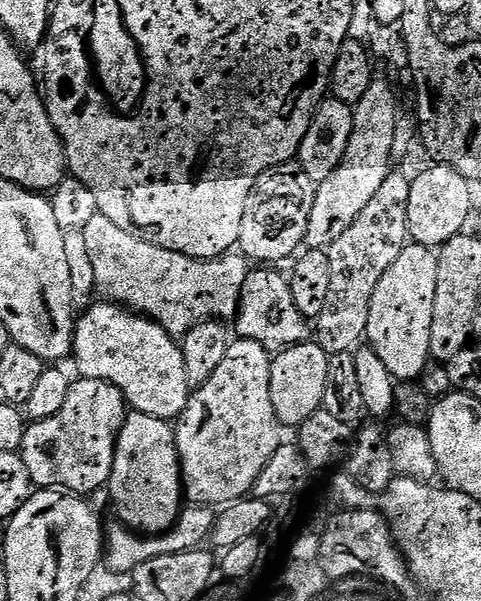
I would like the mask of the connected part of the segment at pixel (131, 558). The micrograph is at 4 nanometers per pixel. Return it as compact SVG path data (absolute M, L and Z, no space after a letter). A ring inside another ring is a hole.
M188 504L181 509L175 527L162 534L141 536L123 524L115 524L116 526L110 527L109 530L107 527L106 537L102 542L105 567L119 576L126 576L140 564L144 564L149 559L150 554L158 557L166 556L168 553L186 553L187 550L199 550L211 539L216 516L217 511L213 507Z

